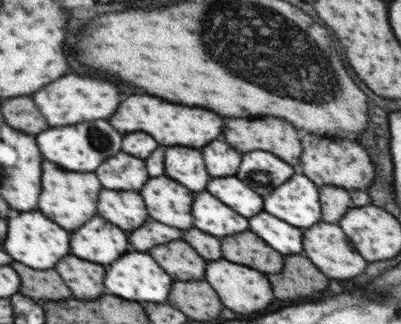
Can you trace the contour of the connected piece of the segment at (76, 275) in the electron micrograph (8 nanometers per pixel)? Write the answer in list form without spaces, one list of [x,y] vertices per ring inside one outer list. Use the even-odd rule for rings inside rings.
[[[67,256],[67,260],[59,260],[57,272],[63,272],[63,280],[71,284],[71,292],[75,292],[77,300],[91,300],[103,292],[103,266],[85,262],[75,256]]]

